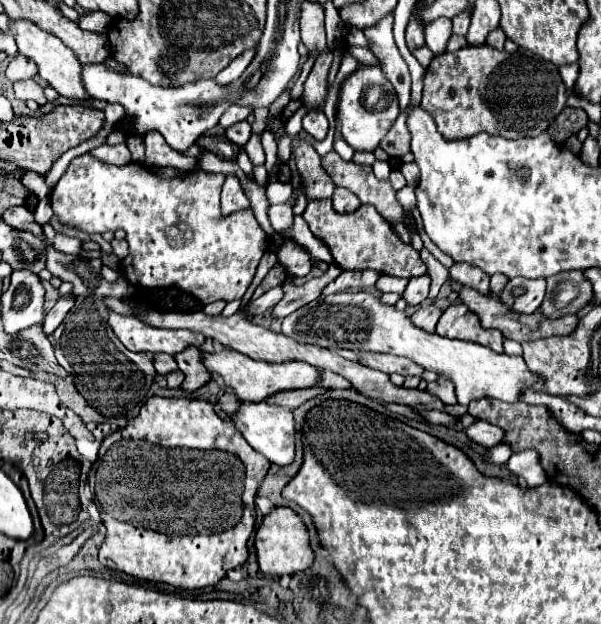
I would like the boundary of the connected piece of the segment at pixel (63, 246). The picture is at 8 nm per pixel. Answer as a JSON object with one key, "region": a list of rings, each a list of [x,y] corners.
{"region":[[[55,235],[53,239],[53,247],[61,253],[71,253],[71,255],[77,255],[81,253],[81,241],[79,239],[73,239],[73,237],[63,237],[63,235]]]}

